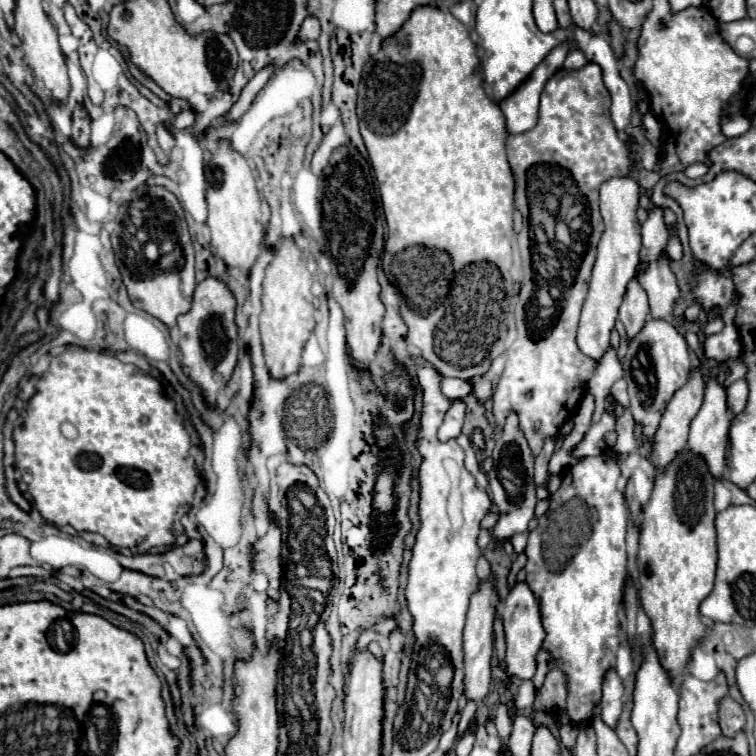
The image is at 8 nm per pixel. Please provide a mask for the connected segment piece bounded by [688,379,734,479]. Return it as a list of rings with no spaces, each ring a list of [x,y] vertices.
[[[710,379],[706,385],[706,395],[704,395],[704,403],[698,411],[698,415],[692,419],[690,423],[690,435],[688,435],[688,449],[694,455],[700,455],[706,465],[708,471],[712,473],[714,479],[722,479],[726,475],[726,447],[728,447],[728,427],[732,423],[734,415],[728,411],[726,407],[726,389],[722,385],[718,385],[716,379]]]

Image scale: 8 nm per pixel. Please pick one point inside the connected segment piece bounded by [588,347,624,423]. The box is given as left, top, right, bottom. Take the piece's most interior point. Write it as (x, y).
(609, 370)

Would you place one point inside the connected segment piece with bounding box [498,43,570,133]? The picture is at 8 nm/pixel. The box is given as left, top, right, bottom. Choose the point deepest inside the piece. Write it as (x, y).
(520, 110)

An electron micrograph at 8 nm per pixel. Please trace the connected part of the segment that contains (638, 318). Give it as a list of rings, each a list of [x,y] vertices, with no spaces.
[[[636,275],[626,287],[626,295],[620,307],[620,321],[624,323],[630,339],[632,335],[636,335],[636,331],[640,331],[640,327],[644,327],[644,319],[648,317],[648,311],[650,311],[648,295],[638,283],[638,275]]]

